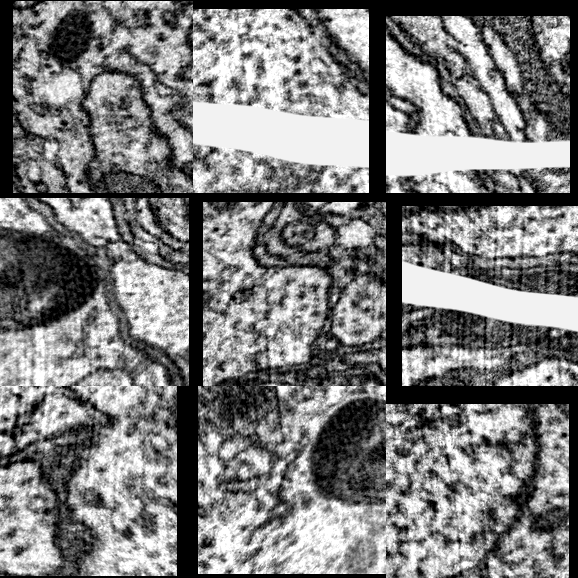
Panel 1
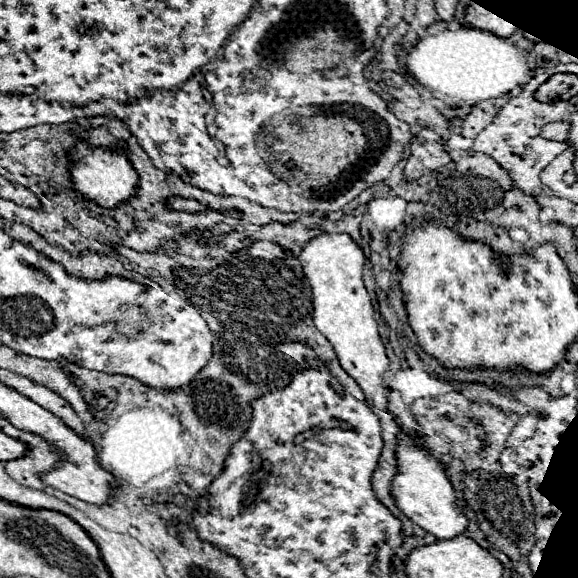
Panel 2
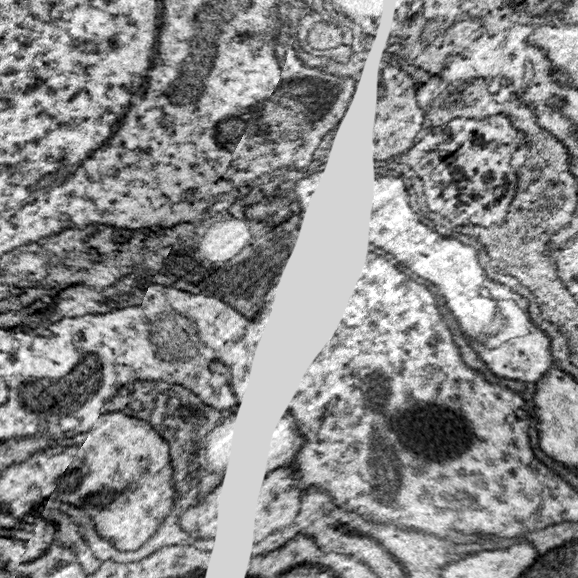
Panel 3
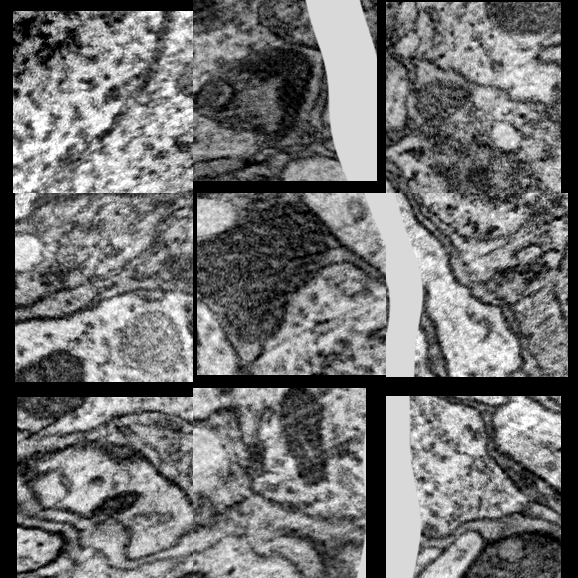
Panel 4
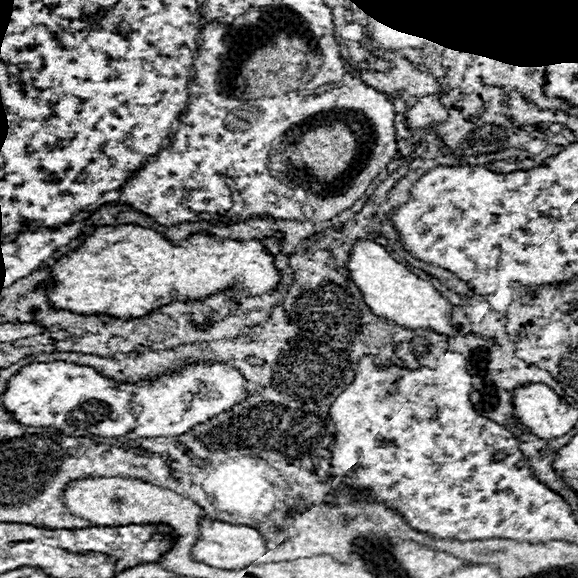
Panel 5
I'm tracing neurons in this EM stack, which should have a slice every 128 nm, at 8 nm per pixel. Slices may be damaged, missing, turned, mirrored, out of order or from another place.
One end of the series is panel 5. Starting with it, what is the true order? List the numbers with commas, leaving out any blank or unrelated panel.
5, 2, 4, 3, 1

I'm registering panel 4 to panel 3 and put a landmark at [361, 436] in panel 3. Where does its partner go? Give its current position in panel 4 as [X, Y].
[290, 453]

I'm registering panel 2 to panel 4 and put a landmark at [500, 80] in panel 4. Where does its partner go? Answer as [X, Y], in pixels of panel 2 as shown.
[528, 207]

